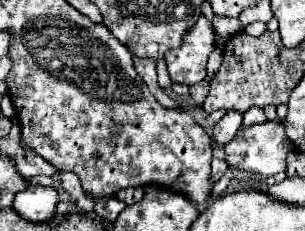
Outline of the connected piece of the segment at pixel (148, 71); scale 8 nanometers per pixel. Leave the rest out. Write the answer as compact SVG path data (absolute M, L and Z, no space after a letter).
M132 53L132 59L134 59L134 67L136 67L138 75L144 79L144 83L148 85L150 93L158 99L158 103L164 105L164 107L168 107L168 109L178 107L178 103L176 103L174 99L170 99L170 97L164 93L164 89L158 85L158 81L156 81L156 61L140 59L140 57L136 57L134 53Z

